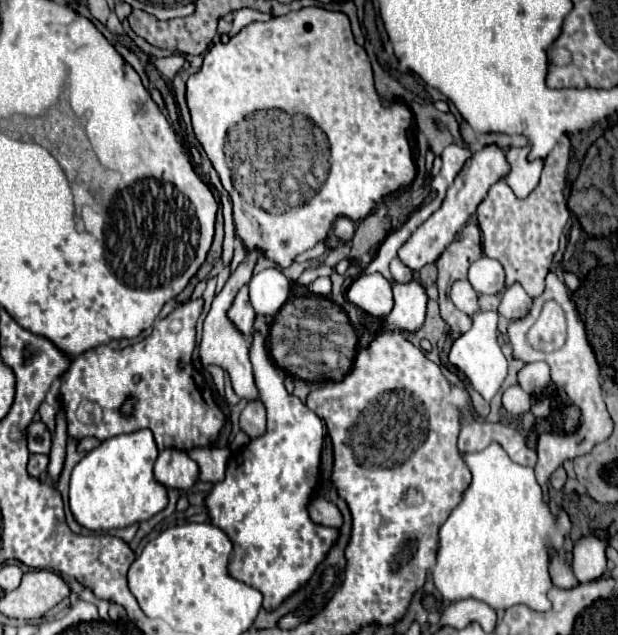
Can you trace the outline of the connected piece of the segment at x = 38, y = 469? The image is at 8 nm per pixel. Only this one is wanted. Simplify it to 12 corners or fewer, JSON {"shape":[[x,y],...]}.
{"shape":[[29,455],[27,471],[33,477],[45,475],[49,457]]}

